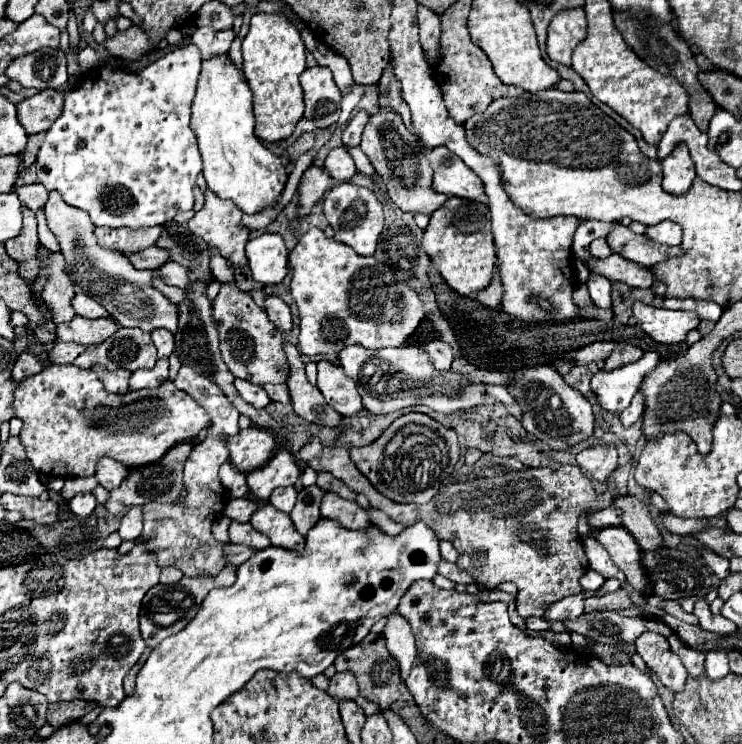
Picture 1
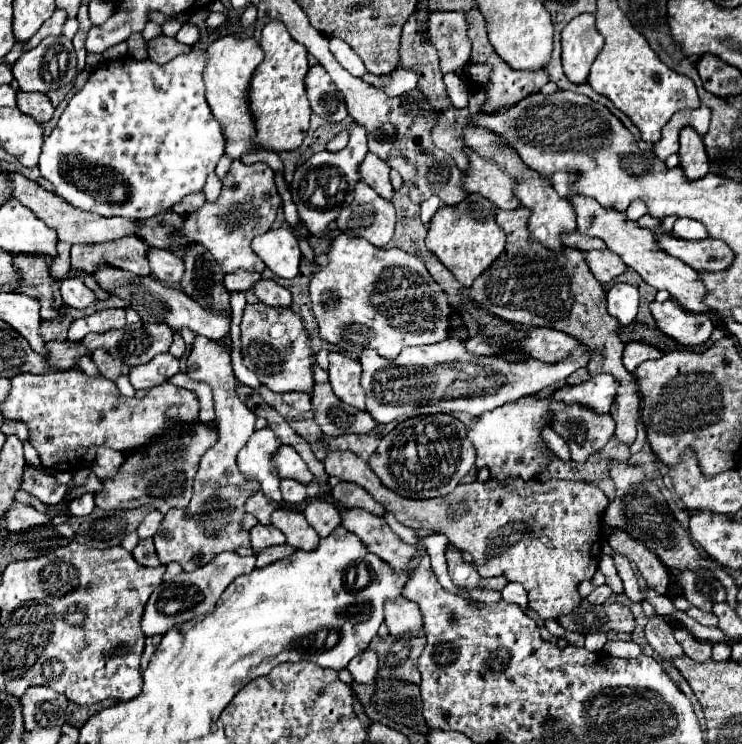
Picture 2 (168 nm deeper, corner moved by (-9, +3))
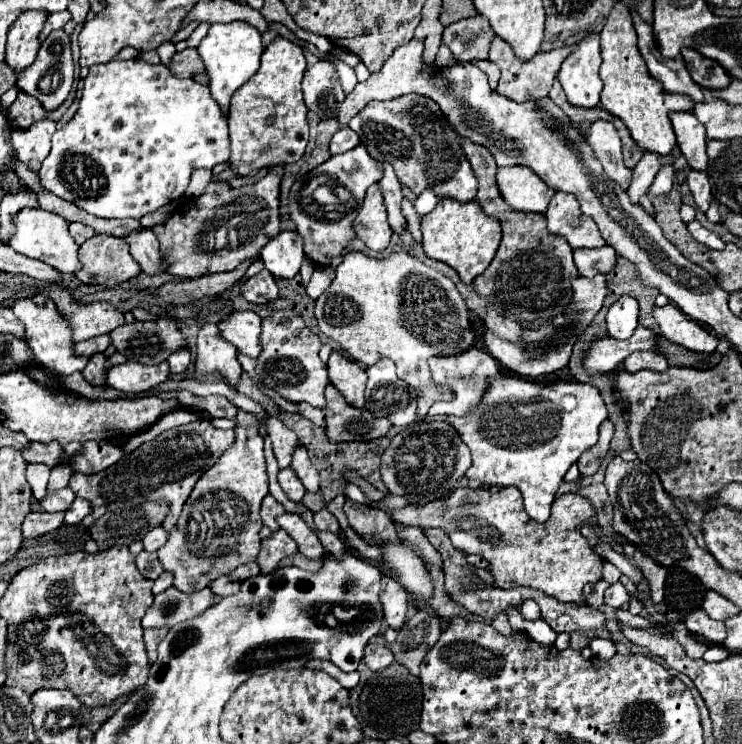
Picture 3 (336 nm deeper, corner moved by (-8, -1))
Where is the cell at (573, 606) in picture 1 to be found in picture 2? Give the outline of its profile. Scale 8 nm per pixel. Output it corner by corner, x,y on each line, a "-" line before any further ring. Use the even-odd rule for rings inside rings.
601,585
599,589
595,589
595,593
591,593
591,595
587,597
587,601
591,601
591,603
605,603
611,595
613,595
611,587
609,587
609,585

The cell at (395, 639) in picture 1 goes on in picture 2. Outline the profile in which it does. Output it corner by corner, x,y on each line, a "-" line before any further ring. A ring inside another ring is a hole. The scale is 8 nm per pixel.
397,597
385,603
385,625
389,633
413,633
423,627
419,605
405,597

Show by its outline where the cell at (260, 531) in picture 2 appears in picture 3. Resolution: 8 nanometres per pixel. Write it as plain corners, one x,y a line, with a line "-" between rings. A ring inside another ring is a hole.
278,529
268,539
262,539
260,553
258,553
256,561
262,569
262,573
272,573
278,567
280,559
284,559
296,551
298,551
298,547
290,539
290,535
284,529

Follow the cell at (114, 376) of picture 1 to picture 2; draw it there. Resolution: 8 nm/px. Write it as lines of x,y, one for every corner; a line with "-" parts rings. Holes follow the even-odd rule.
95,349
91,353
91,359
99,367
99,371
101,371
103,377
115,381
121,375
121,361
117,357
111,357
105,349

